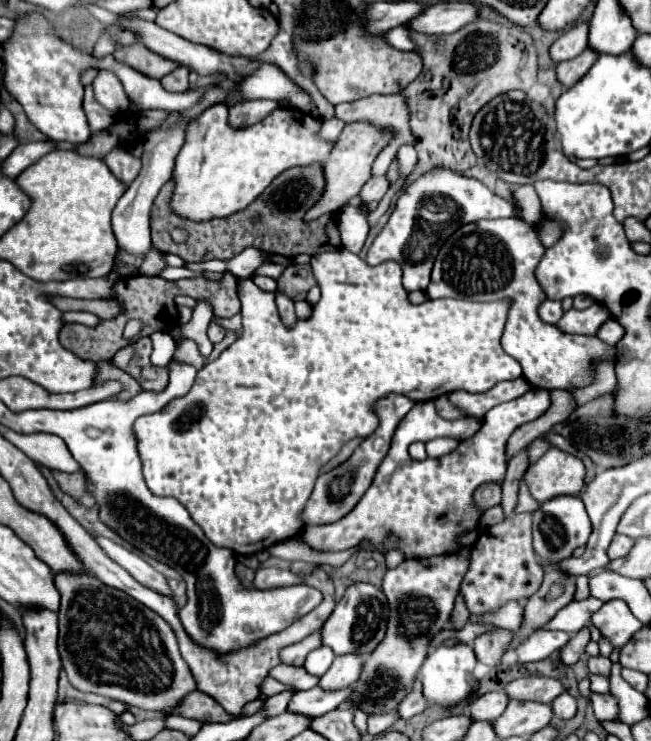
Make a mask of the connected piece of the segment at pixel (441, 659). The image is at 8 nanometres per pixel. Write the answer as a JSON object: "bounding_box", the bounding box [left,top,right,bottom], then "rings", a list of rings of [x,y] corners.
{"bounding_box":[419,643,477,709],"rings":[[[459,643],[455,647],[437,647],[433,649],[421,671],[419,671],[419,681],[423,685],[423,697],[429,705],[441,705],[445,709],[451,709],[451,707],[457,707],[459,703],[467,701],[471,697],[471,693],[477,689],[477,679],[473,675],[473,669],[477,665],[477,657],[473,653],[473,647],[471,645],[465,645],[465,643]]]}

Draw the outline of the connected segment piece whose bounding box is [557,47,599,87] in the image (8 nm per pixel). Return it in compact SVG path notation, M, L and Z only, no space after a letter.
M587 47L581 55L569 59L569 61L561 61L557 65L557 77L563 83L563 87L573 87L589 69L591 65L597 61L599 53L593 51L591 47Z

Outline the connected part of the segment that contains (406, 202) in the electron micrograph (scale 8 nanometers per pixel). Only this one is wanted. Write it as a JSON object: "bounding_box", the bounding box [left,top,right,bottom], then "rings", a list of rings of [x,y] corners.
{"bounding_box":[365,169,515,291],"rings":[[[445,169],[429,171],[429,175],[419,177],[399,197],[389,223],[369,247],[365,261],[371,267],[385,261],[395,261],[403,269],[403,287],[407,291],[425,291],[437,251],[453,235],[453,231],[461,227],[461,223],[467,225],[481,219],[511,217],[513,211],[515,207],[511,203],[491,193],[477,179],[469,179]]]}

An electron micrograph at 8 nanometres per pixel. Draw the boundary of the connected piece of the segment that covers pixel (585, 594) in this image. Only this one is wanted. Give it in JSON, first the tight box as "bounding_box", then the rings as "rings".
{"bounding_box":[574,575,590,600],"rings":[[[586,575],[577,576],[575,579],[576,592],[574,595],[575,600],[584,600],[590,596],[589,577]]]}

